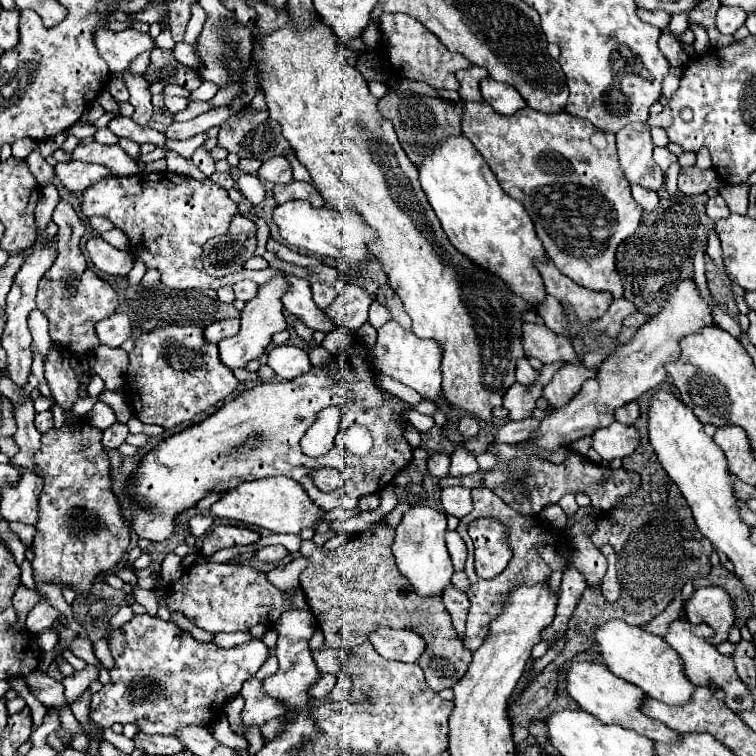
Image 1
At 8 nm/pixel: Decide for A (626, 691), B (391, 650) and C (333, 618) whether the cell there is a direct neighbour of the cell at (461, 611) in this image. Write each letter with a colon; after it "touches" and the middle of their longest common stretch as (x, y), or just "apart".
A: apart
B: apart
C: touches (451, 619)

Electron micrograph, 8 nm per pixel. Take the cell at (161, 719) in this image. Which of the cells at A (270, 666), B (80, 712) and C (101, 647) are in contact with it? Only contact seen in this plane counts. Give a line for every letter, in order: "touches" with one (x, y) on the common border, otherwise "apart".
A: touches (262, 665)
B: touches (88, 713)
C: touches (112, 656)

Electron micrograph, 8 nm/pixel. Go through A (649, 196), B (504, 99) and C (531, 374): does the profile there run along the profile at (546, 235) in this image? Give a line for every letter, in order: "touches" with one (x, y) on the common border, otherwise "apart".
A: touches (635, 199)
B: touches (502, 113)
C: apart

